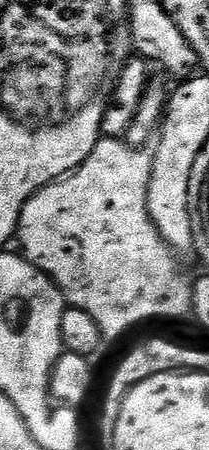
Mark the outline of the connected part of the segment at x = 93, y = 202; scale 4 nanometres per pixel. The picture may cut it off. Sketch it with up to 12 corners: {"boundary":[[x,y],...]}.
{"boundary":[[102,137],[23,205],[20,250],[106,340],[181,319],[152,146]]}

